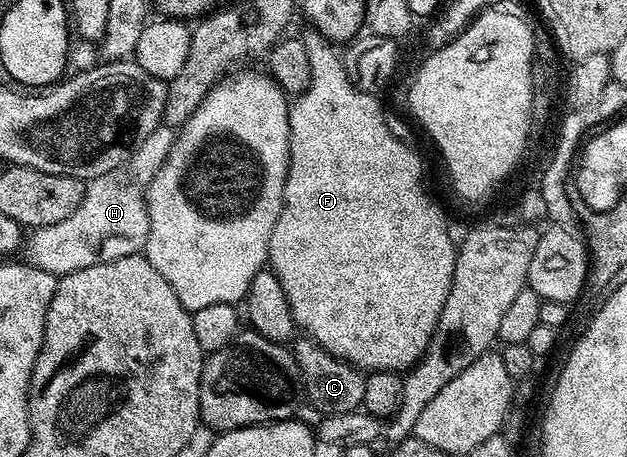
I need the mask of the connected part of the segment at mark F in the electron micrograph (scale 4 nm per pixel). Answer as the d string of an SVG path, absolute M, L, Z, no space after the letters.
M307 28L307 31L302 31L301 37L309 52L313 80L306 92L298 95L289 106L289 166L283 189L281 216L277 216L277 224L273 224L273 236L269 236L269 269L277 276L277 280L281 280L281 288L285 288L285 296L289 300L296 327L301 328L306 337L314 338L317 344L321 344L325 352L364 372L406 372L427 351L429 340L439 323L441 308L445 308L445 300L453 284L457 242L456 239L451 239L451 230L447 227L447 218L443 215L442 208L427 195L427 190L423 187L422 160L391 131L391 126L375 99L376 95L358 90L351 83L347 70L343 67L340 51L329 44L325 36L321 36L313 28Z

